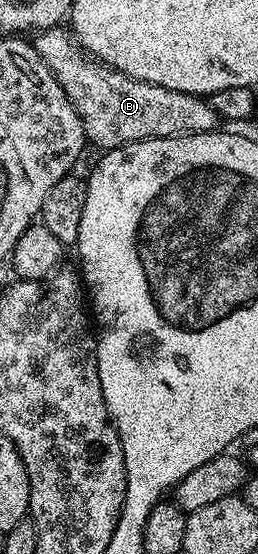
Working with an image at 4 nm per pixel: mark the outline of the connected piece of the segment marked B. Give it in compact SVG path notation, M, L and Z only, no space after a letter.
M63 25L52 26L49 30L39 31L31 39L32 47L42 56L46 68L58 80L62 92L74 104L74 112L82 120L85 139L96 146L101 146L101 151L107 152L123 146L126 142L141 142L151 138L175 138L178 134L211 134L221 125L221 118L216 115L214 108L208 102L207 97L199 94L187 94L170 88L162 88L158 84L139 82L122 72L118 72L113 66L107 66L104 62L92 57L76 40L71 29Z

